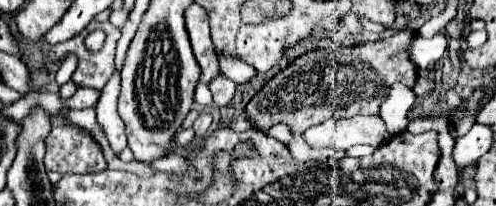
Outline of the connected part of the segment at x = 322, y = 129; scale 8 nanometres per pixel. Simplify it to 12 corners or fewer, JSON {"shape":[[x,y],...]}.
{"shape":[[380,117],[328,119],[304,131],[310,149],[324,159],[353,145],[380,147]]}

